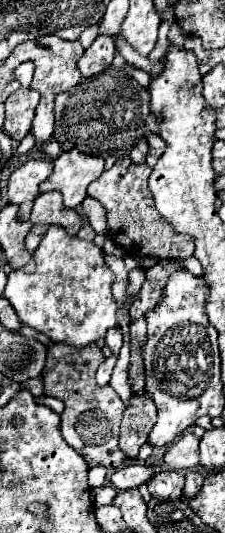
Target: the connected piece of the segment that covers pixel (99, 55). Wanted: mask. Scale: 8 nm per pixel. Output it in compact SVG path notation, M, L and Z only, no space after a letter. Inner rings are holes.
M97 35L93 45L89 49L85 49L77 67L83 77L91 77L91 75L107 69L113 61L113 55L115 55L113 39L109 35Z

